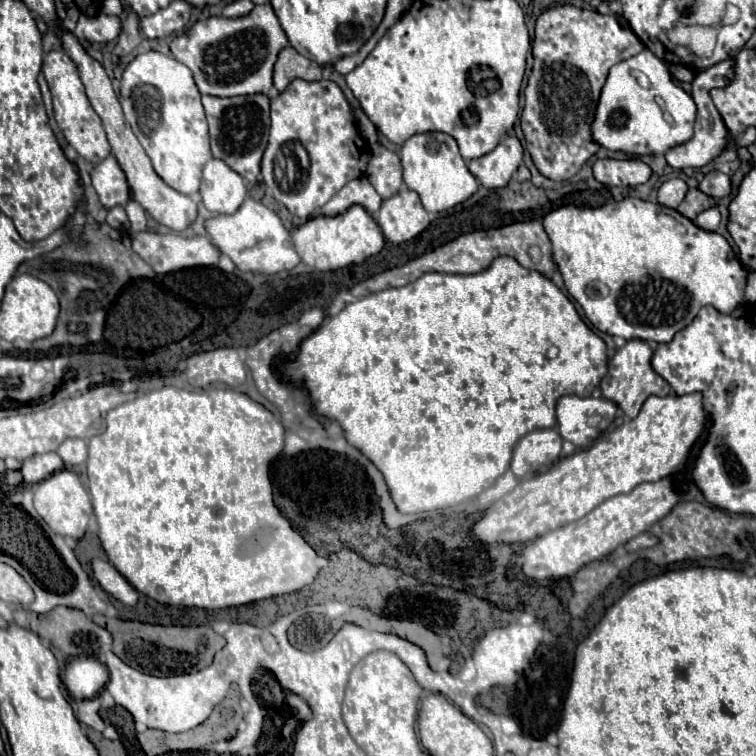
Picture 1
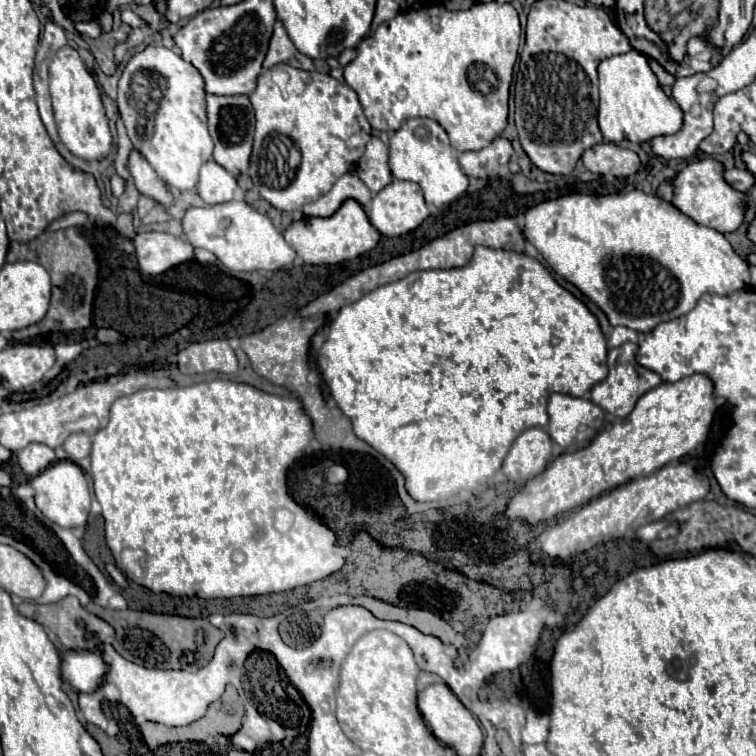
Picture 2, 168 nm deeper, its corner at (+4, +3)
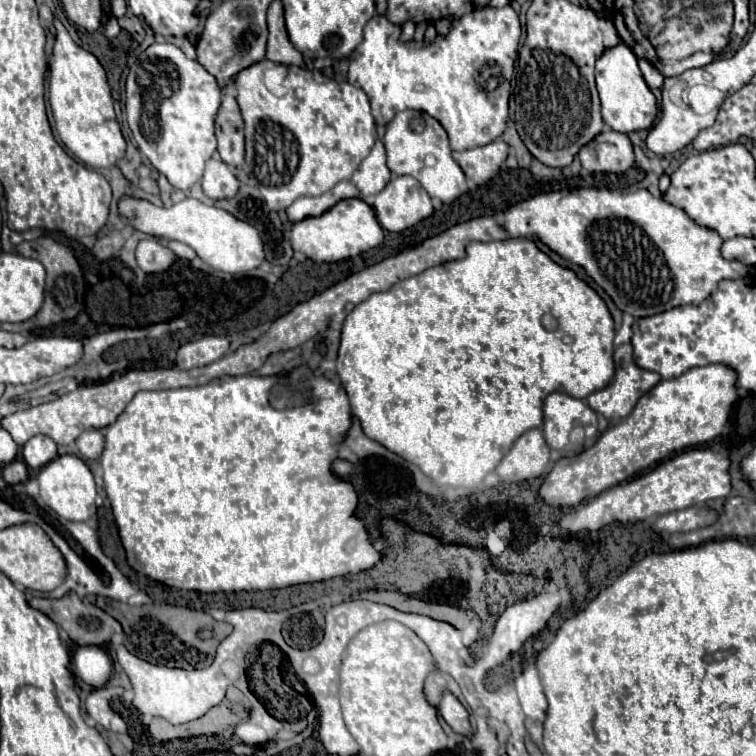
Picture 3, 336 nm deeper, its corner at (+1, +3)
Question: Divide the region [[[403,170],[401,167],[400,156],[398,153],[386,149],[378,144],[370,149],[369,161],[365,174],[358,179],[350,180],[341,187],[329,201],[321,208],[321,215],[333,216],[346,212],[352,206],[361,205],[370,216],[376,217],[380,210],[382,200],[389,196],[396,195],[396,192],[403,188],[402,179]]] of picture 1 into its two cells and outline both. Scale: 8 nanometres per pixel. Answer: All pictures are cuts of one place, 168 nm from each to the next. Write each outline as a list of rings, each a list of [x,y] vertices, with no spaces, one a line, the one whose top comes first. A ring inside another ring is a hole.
[[[378,144],[370,149],[364,176],[380,194],[382,200],[396,195],[403,188],[403,170],[398,153]]]
[[[363,175],[345,183],[344,187],[322,206],[321,215],[339,215],[352,206],[361,205],[370,216],[376,217],[381,204],[382,197]]]

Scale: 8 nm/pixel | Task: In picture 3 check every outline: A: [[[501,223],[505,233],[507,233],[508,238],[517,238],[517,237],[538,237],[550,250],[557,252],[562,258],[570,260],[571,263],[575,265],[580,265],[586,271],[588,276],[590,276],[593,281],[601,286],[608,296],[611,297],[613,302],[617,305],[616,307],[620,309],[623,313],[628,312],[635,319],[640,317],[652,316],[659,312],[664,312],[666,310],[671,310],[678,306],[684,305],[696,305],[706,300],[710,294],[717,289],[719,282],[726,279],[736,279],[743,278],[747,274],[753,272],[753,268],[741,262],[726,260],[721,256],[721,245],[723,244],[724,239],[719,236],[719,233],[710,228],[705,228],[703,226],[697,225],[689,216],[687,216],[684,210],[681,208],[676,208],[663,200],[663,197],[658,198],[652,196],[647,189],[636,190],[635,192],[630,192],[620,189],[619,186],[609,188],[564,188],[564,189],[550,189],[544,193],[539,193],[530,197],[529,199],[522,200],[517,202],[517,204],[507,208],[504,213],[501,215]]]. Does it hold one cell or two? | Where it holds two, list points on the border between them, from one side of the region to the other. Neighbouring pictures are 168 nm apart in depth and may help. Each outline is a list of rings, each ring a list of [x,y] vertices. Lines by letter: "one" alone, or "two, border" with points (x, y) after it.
A: one

